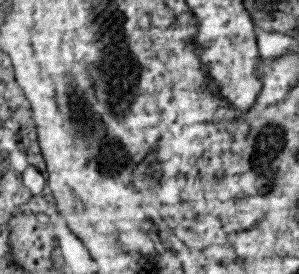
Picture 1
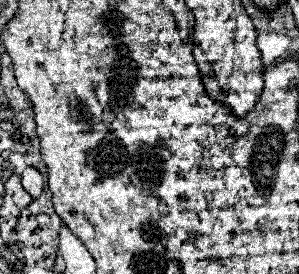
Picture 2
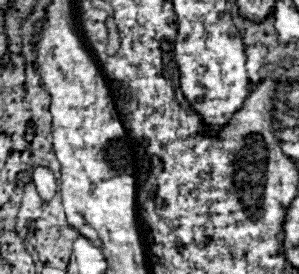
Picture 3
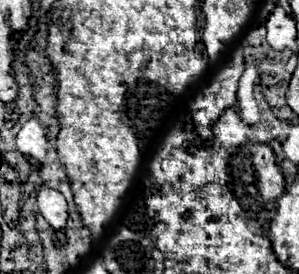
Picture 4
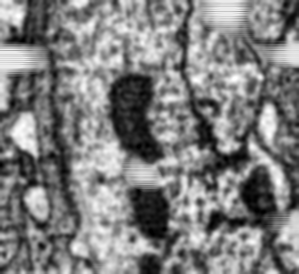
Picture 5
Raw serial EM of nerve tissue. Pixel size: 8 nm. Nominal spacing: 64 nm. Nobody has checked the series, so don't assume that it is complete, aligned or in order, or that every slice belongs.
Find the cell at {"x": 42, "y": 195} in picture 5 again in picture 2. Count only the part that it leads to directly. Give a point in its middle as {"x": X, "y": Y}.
{"x": 33, "y": 182}

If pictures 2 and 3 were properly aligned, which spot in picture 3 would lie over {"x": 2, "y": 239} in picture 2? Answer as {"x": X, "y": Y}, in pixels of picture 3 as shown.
{"x": 13, "y": 237}

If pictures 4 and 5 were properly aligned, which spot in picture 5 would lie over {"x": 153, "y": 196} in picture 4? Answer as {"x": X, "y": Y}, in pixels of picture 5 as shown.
{"x": 175, "y": 209}

